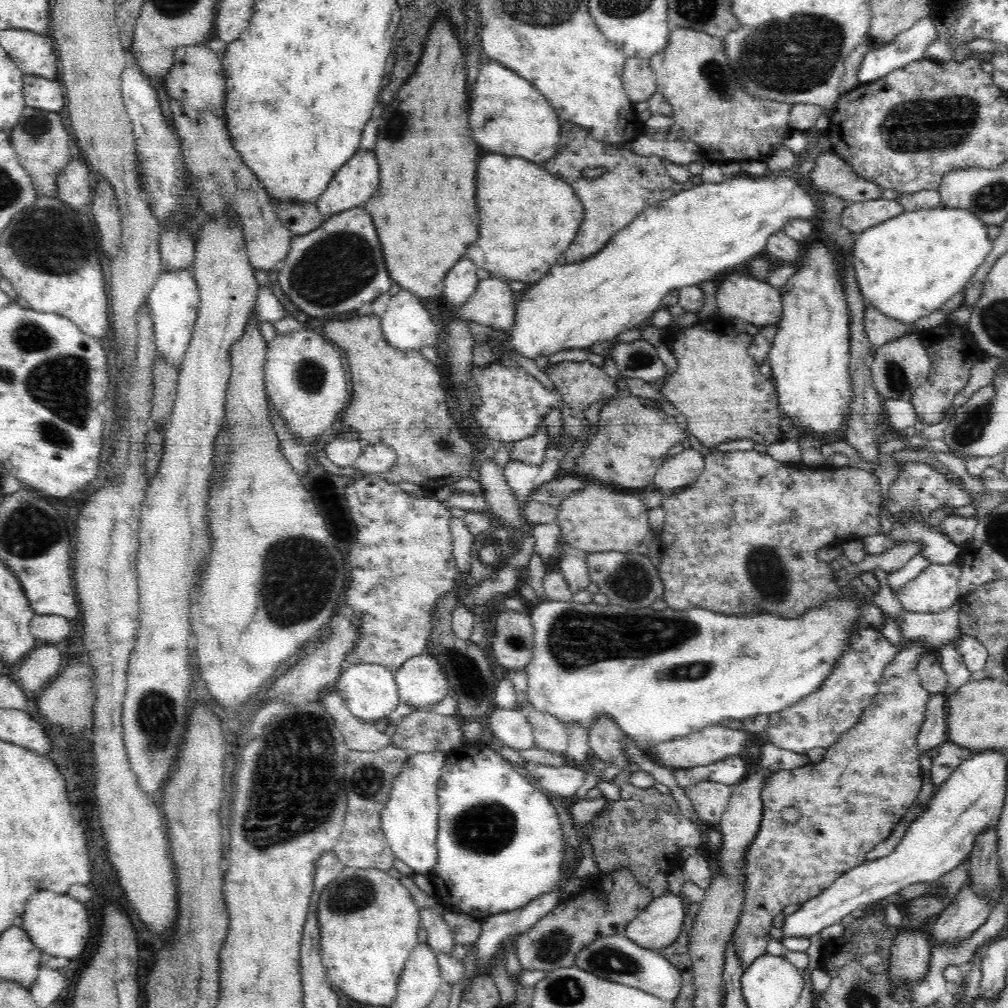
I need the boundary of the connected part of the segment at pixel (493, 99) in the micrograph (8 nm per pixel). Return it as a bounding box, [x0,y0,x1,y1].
[470,61,560,162]

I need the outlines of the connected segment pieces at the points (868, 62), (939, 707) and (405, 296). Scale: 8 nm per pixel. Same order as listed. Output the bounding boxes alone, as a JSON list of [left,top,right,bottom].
[[857,17,938,82],[916,693,948,758],[381,290,436,350]]

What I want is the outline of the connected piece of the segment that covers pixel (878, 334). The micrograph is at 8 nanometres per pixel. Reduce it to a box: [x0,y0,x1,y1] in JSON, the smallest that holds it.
[863,305,908,364]

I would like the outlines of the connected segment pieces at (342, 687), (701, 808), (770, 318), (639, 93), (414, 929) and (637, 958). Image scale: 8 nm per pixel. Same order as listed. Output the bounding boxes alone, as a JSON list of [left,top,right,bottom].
[[334,664,400,722],[684,781,732,828],[716,273,783,328],[621,58,658,103],[317,867,419,1006],[575,935,682,1004]]

